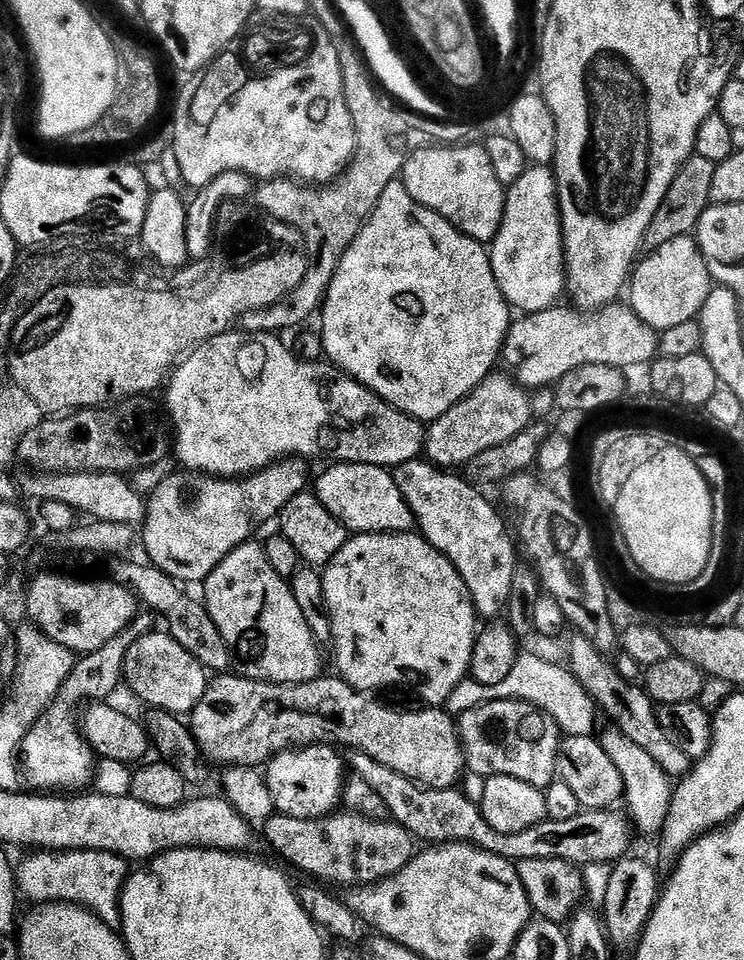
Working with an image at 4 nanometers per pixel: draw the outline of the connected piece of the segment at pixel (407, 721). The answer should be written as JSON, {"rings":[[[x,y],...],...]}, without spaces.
{"rings":[[[216,674],[209,679],[208,689],[206,694],[202,694],[202,698],[196,703],[196,707],[192,709],[190,713],[190,729],[194,739],[197,742],[197,746],[200,747],[203,755],[207,757],[213,764],[224,764],[223,766],[231,766],[234,768],[253,768],[259,769],[261,766],[267,765],[268,761],[272,757],[277,756],[279,752],[286,752],[295,749],[297,746],[308,746],[313,743],[312,740],[315,736],[320,736],[324,732],[324,724],[320,720],[316,720],[316,716],[312,712],[321,712],[324,715],[324,720],[328,723],[328,732],[337,740],[340,744],[345,744],[348,750],[355,750],[358,752],[364,752],[370,758],[374,758],[374,762],[378,762],[382,766],[386,766],[390,770],[394,770],[398,774],[402,774],[406,778],[410,778],[421,788],[454,788],[461,783],[462,777],[466,772],[466,765],[464,762],[464,748],[460,744],[460,734],[458,731],[458,724],[455,719],[443,707],[440,706],[424,706],[428,708],[420,708],[417,712],[399,712],[396,708],[387,708],[384,704],[379,704],[378,701],[372,700],[371,695],[357,692],[356,689],[345,682],[345,680],[337,678],[335,675],[327,676],[327,674],[321,675],[319,678],[306,681],[302,684],[264,684],[261,680],[250,680],[243,675],[237,674]]]}

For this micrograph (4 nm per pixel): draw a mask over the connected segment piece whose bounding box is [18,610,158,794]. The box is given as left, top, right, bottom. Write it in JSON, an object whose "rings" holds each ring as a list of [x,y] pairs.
{"rings":[[[144,610],[137,614],[127,626],[114,638],[106,642],[93,652],[83,653],[75,661],[75,668],[66,678],[60,693],[49,705],[47,712],[42,713],[32,729],[26,734],[20,744],[18,753],[19,775],[23,783],[32,790],[39,790],[44,794],[56,794],[60,788],[72,788],[68,790],[84,790],[88,783],[94,780],[94,769],[97,767],[97,757],[92,747],[84,738],[84,733],[78,727],[78,716],[72,713],[72,707],[79,700],[87,702],[104,702],[109,699],[108,695],[115,690],[124,680],[124,659],[134,646],[134,642],[143,636],[149,636],[157,627],[157,617],[151,611]]]}

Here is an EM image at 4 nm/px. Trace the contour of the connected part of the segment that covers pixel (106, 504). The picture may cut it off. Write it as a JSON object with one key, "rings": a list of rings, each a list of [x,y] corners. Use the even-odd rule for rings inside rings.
{"rings":[[[48,472],[34,474],[22,482],[22,492],[25,496],[37,496],[40,502],[53,500],[70,506],[77,513],[85,512],[93,521],[140,526],[144,523],[146,500],[139,496],[123,475],[110,472]]]}

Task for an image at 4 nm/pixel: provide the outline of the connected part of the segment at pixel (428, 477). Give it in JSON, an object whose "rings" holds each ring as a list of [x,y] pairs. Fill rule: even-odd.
{"rings":[[[422,458],[402,463],[393,476],[410,506],[419,533],[447,557],[466,582],[479,617],[495,619],[502,614],[514,590],[516,550],[495,508],[467,479],[444,471]]]}

